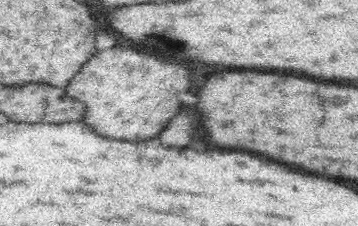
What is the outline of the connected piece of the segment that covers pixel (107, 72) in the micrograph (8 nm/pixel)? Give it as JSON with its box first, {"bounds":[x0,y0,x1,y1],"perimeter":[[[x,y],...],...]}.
{"bounds":[65,46,192,141],"perimeter":[[[116,46],[110,50],[99,50],[80,68],[80,72],[65,86],[70,97],[84,103],[86,112],[82,121],[90,125],[105,138],[122,141],[146,140],[158,136],[164,126],[180,112],[182,102],[178,98],[180,92],[190,92],[192,88],[192,70],[182,62],[170,62],[162,56],[154,56],[148,52],[140,52],[134,46]]]}

